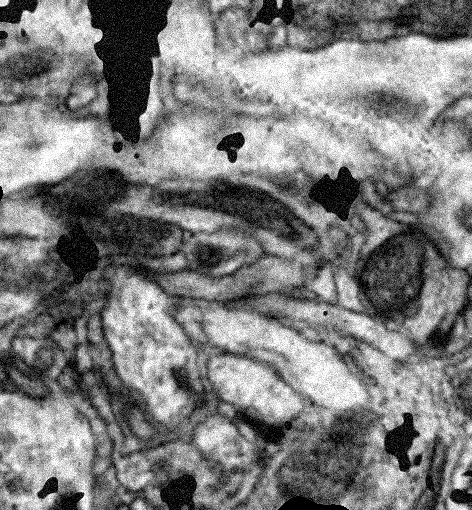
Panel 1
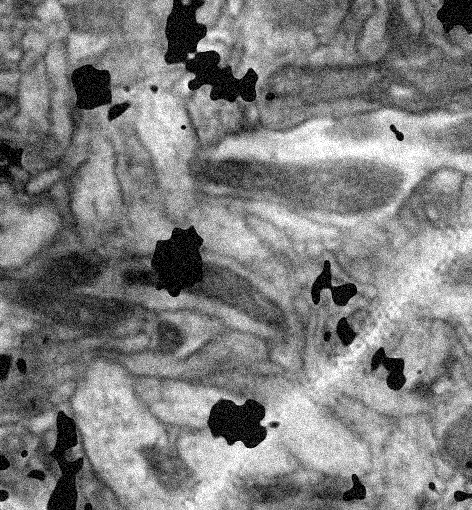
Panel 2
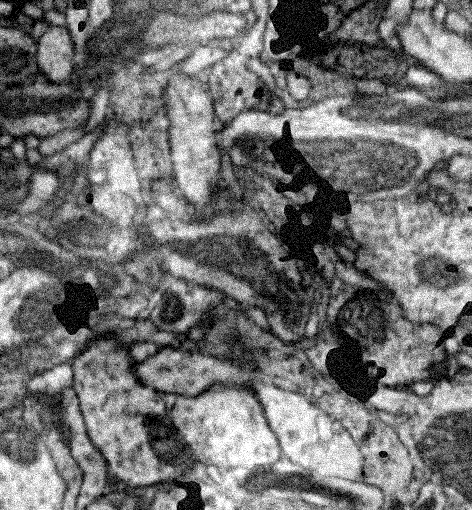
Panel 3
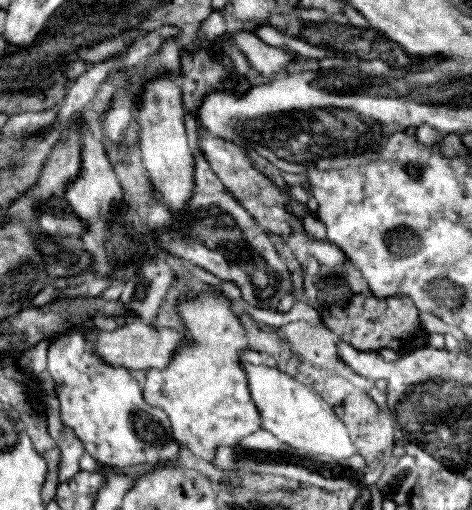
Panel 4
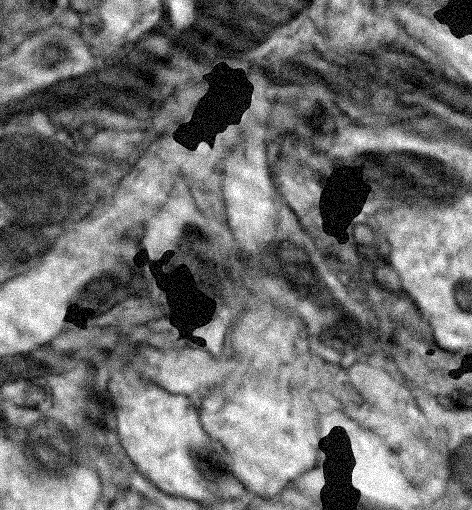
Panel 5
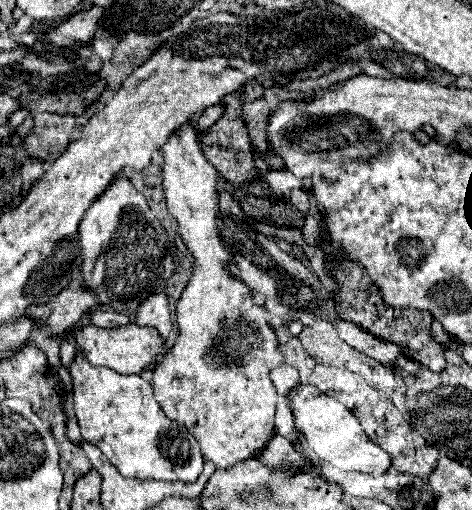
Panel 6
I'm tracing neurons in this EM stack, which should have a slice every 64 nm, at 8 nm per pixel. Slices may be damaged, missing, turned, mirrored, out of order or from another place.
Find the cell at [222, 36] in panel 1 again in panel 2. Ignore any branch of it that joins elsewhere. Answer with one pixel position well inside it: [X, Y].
[213, 114]

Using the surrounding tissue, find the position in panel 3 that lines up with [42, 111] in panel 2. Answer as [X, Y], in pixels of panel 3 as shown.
[61, 72]

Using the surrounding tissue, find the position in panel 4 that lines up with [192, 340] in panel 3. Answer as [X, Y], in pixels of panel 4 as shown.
[163, 316]

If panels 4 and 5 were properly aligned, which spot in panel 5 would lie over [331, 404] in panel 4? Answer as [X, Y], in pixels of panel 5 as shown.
[387, 449]

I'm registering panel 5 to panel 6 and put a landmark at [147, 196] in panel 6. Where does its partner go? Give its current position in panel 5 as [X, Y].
[211, 217]

